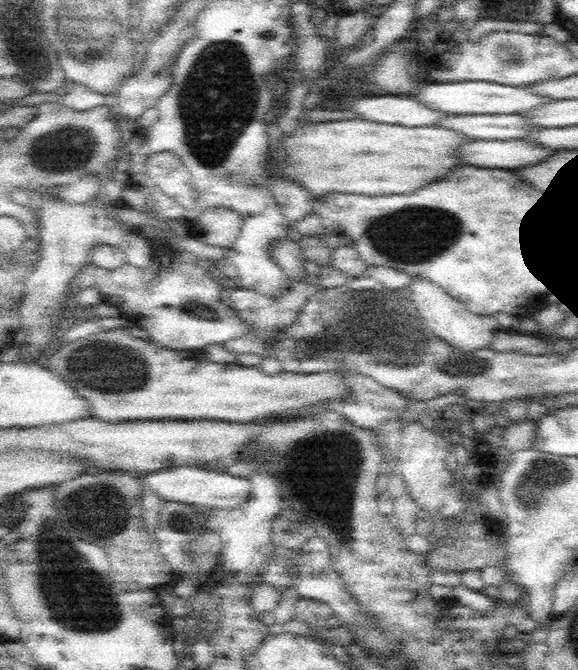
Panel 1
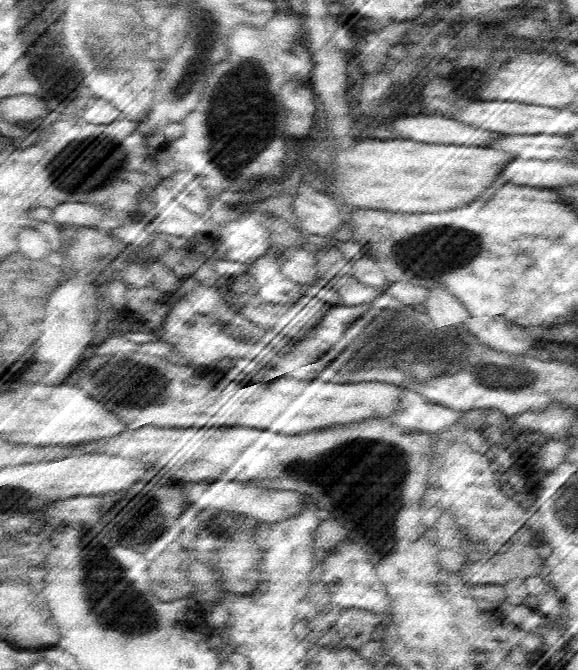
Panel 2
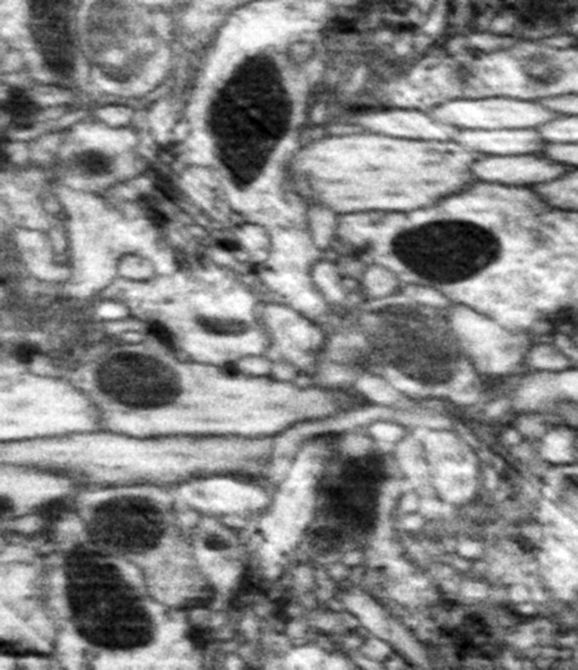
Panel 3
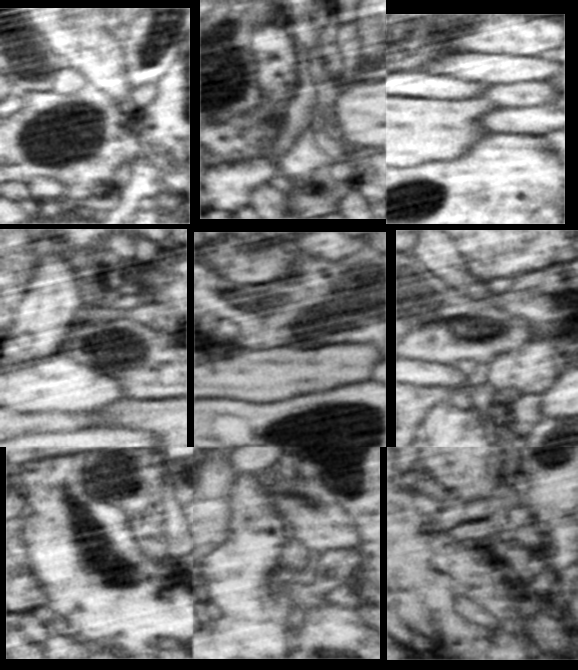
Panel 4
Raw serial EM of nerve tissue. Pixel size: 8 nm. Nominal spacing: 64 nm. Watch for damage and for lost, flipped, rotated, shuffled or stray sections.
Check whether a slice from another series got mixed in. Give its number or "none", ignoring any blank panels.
none

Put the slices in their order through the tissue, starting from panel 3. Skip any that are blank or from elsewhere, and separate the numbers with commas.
3, 1, 2, 4

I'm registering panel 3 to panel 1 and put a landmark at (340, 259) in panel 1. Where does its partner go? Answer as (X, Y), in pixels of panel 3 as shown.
(372, 273)

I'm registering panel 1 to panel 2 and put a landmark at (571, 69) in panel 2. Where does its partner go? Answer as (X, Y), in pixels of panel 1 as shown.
(548, 49)

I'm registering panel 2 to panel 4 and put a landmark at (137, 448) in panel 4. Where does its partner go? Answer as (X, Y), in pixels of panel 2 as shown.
(157, 492)

